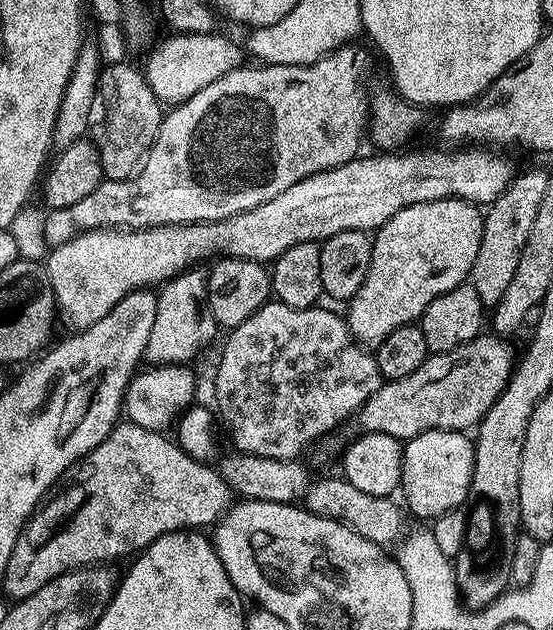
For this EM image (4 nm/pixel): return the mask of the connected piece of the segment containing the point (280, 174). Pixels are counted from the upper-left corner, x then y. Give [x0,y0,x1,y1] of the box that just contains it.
[42,45,370,248]

